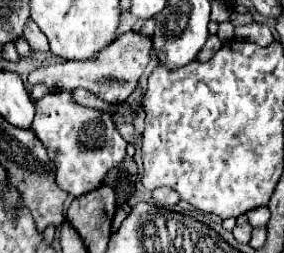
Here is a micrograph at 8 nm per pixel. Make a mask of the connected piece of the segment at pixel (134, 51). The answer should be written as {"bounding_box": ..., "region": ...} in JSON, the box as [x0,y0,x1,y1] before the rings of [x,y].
{"bounding_box":[28,31,153,104],"region":[[[135,31],[121,34],[95,62],[59,62],[53,66],[41,66],[33,70],[28,76],[28,82],[31,86],[35,84],[45,84],[49,90],[75,90],[75,88],[85,88],[103,98],[105,102],[117,104],[123,102],[137,86],[141,74],[145,72],[149,60],[153,54],[153,44],[149,36],[143,36]]]}

